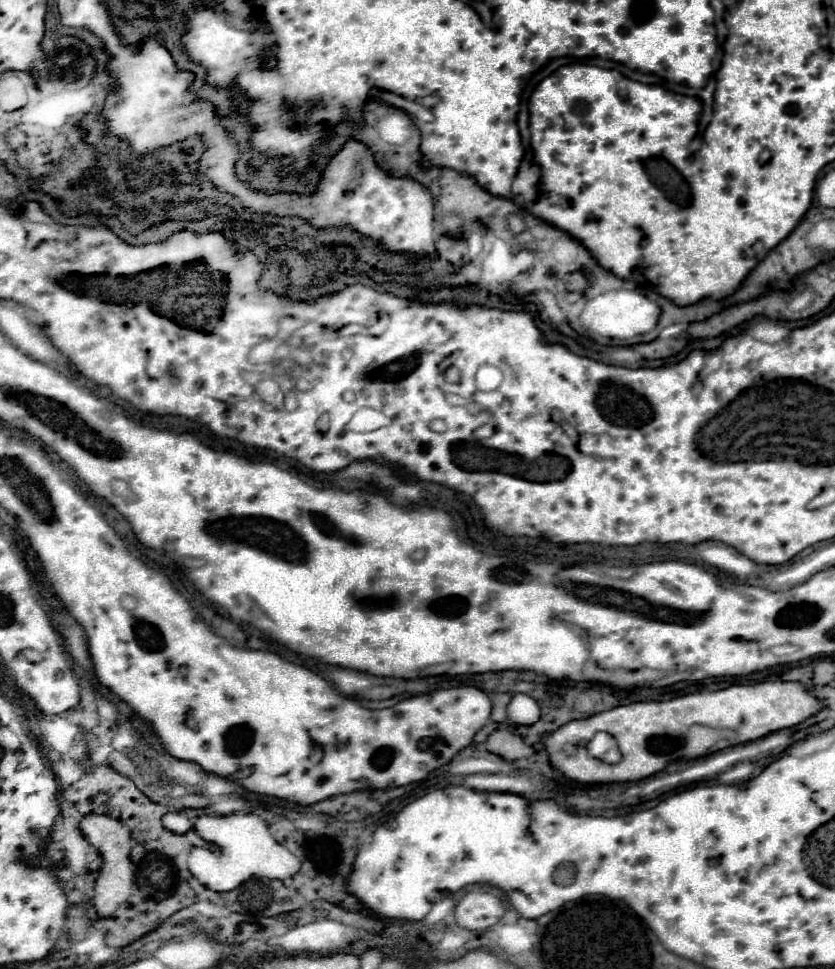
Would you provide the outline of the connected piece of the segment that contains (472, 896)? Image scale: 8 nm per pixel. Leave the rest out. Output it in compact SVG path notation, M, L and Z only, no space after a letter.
M468 893L454 909L456 923L464 929L488 929L504 915L504 903L492 893Z

